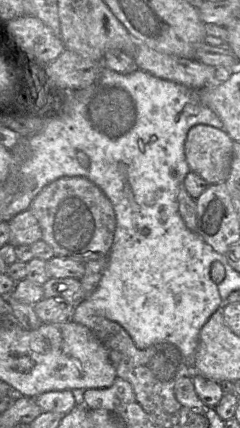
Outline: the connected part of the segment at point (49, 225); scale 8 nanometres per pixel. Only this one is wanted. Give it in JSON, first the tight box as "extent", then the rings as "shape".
{"extent":[29,177,116,262],"shape":[[[62,177],[51,182],[32,200],[29,209],[39,222],[42,240],[52,247],[55,256],[81,262],[108,256],[116,227],[115,212],[104,192],[87,178]]]}

